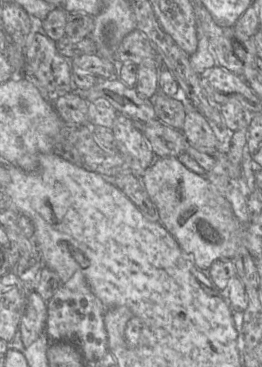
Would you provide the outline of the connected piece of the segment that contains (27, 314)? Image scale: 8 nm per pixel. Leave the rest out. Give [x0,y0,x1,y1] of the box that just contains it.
[19,291,47,347]

